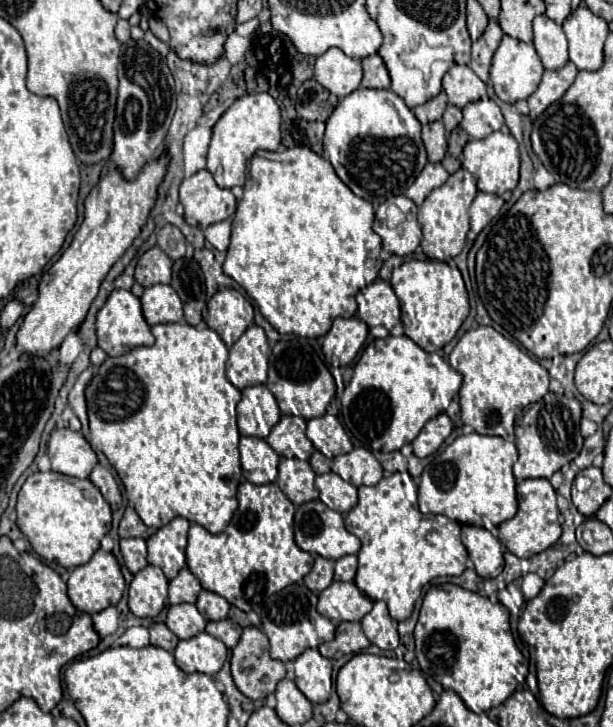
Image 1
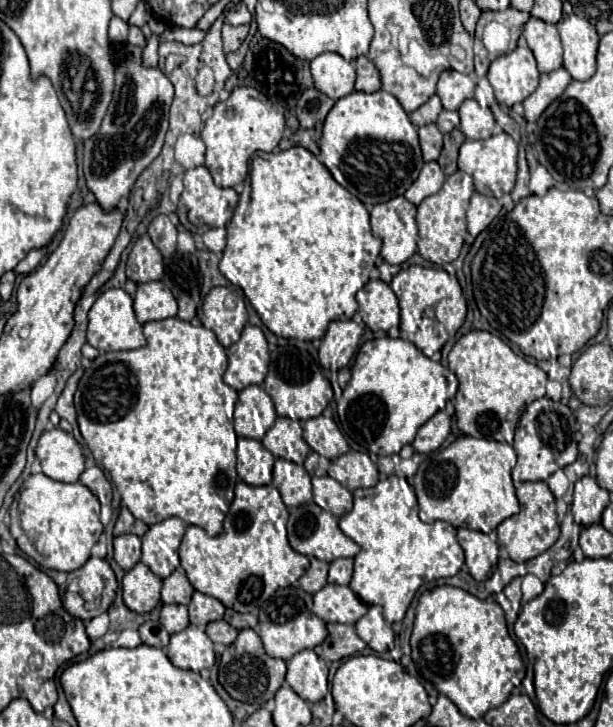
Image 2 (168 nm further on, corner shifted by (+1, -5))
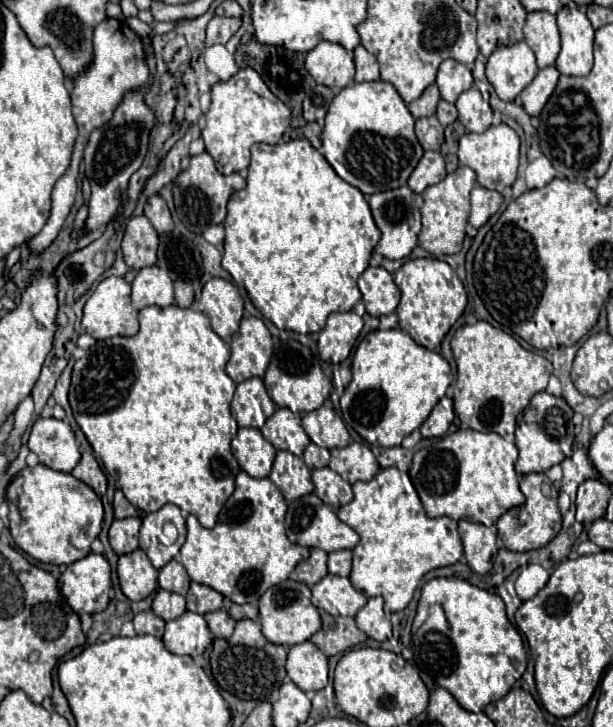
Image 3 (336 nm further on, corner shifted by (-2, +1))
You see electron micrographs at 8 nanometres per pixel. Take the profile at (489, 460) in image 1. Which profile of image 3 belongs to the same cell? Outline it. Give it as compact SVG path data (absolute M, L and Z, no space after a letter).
M467 428L439 438L429 448L415 452L409 476L429 518L467 518L493 526L501 514L509 508L521 506L525 500L519 490L518 474L513 468L515 460L517 446L513 442L507 442L495 432L483 434Z

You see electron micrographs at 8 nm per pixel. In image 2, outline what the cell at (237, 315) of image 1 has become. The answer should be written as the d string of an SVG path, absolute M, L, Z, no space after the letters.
M216 286L208 292L202 304L202 318L200 322L212 330L218 342L228 348L230 344L238 342L240 332L248 320L248 312L244 300L235 294L230 287Z

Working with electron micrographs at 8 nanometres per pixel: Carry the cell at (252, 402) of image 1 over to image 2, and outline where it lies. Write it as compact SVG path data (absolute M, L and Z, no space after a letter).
M246 386L238 392L234 406L234 430L238 436L260 440L276 420L270 396L260 386Z

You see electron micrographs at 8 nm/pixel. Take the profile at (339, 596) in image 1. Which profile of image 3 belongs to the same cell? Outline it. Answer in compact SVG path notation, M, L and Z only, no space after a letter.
M327 574L321 582L313 586L311 602L315 608L329 612L331 616L355 616L367 598L353 588L349 578Z

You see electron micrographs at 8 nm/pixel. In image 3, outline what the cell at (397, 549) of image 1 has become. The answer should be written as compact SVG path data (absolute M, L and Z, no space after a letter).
M383 468L369 482L353 484L353 502L339 508L337 516L359 534L359 544L353 548L351 584L367 598L383 596L385 612L403 610L419 580L435 568L453 566L463 556L463 542L457 532L457 522L441 516L437 520L425 516L419 498L409 498L397 468Z

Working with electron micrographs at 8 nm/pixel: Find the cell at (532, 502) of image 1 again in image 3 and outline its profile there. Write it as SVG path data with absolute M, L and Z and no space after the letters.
M525 474L521 480L521 492L525 494L525 504L507 510L497 520L497 532L505 548L513 552L529 552L543 548L549 540L553 540L561 530L561 512L557 506L557 488L555 484L543 474Z

